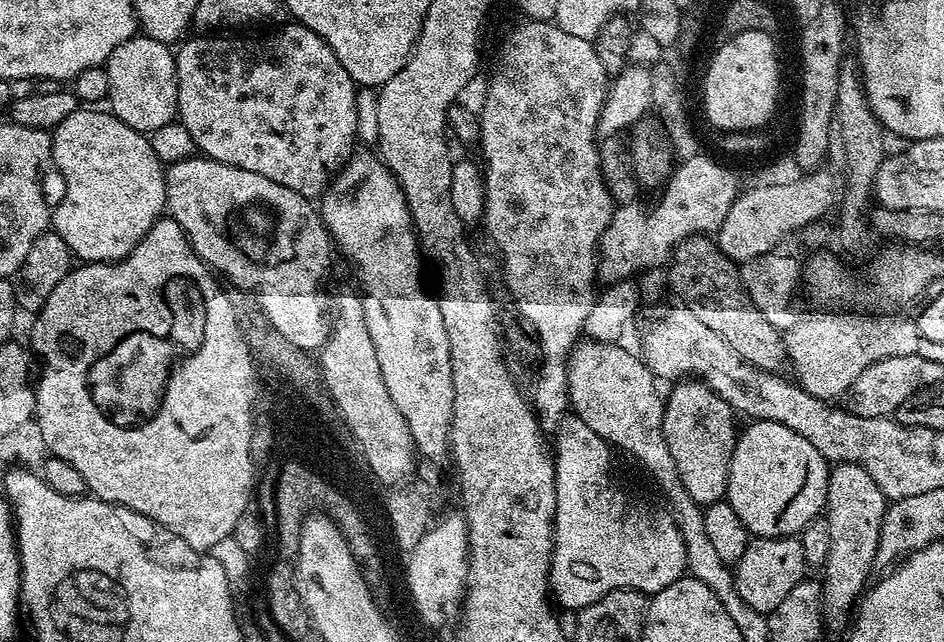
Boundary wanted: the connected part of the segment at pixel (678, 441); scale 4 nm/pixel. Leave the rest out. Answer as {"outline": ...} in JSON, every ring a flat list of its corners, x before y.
{"outline":[[685,378,673,383,671,388,672,393,667,393,664,400,664,430,666,443,670,446,671,457,678,466,682,483,698,505,707,506,721,503,728,490,728,471,732,461,732,452,736,449,737,417,734,415,732,407,722,398,718,398,718,394,714,394,714,390,710,390,710,386,699,383,695,379]]}

